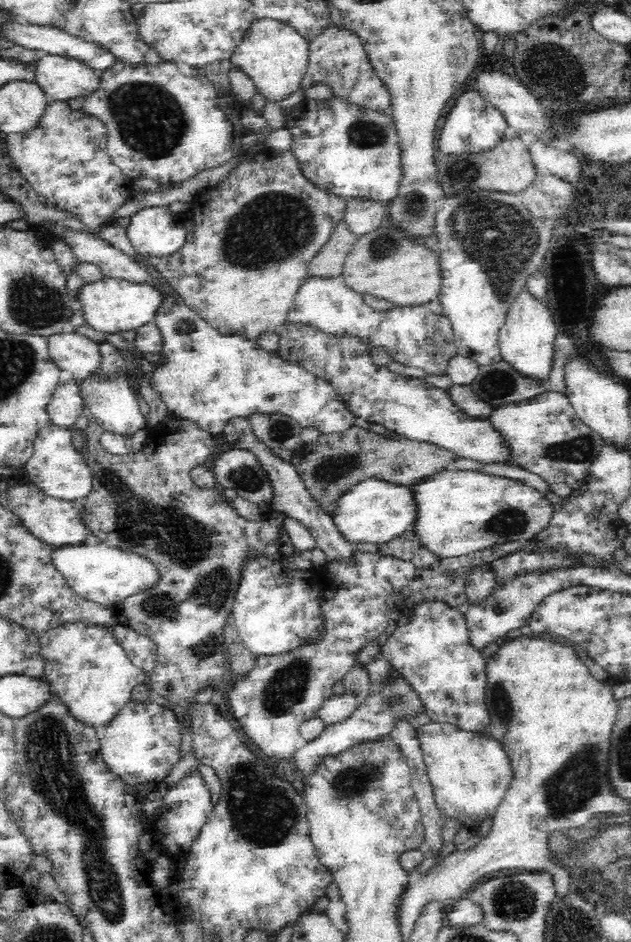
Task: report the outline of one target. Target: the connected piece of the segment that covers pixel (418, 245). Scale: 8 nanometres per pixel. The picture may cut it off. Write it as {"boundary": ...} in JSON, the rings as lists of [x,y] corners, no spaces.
{"boundary":[[[388,220],[356,240],[340,277],[356,291],[370,292],[395,305],[427,305],[438,299],[445,280],[442,253],[430,248],[424,236],[413,236]]]}

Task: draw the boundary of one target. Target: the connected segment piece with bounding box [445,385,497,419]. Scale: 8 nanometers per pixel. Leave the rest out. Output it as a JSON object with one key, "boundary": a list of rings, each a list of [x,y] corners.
{"boundary":[[[453,385],[445,391],[450,397],[451,403],[459,408],[464,414],[475,419],[490,419],[497,408],[490,402],[482,400],[471,385]]]}

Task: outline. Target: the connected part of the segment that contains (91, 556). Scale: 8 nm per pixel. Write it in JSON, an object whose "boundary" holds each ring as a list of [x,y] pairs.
{"boundary":[[[101,542],[70,546],[54,550],[54,563],[64,575],[67,585],[80,598],[91,600],[105,607],[113,607],[119,600],[134,596],[160,584],[162,573],[153,562],[134,552],[122,552]]]}

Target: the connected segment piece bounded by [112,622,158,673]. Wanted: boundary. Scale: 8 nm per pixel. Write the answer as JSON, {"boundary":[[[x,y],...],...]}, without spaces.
{"boundary":[[[116,622],[112,629],[116,639],[126,647],[126,651],[132,657],[134,664],[151,673],[158,665],[155,644],[146,635],[138,634],[138,632],[122,623]]]}

